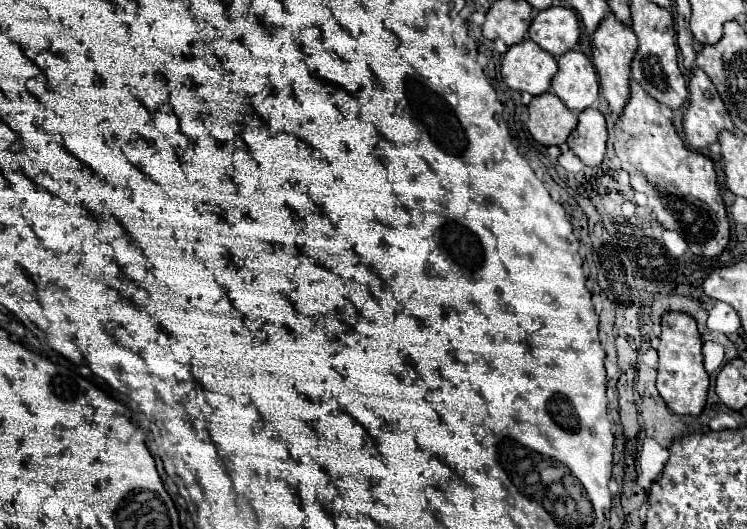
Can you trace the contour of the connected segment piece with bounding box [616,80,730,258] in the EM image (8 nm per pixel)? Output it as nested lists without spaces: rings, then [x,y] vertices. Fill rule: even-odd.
[[[634,80],[630,102],[626,104],[624,114],[616,126],[630,134],[628,142],[616,142],[616,154],[622,162],[622,168],[630,174],[630,182],[634,184],[636,192],[646,194],[658,222],[666,230],[674,230],[686,238],[686,242],[690,242],[690,250],[696,256],[714,258],[722,254],[730,240],[730,224],[724,200],[716,184],[712,160],[684,146],[674,124],[662,114],[660,104],[648,96]]]

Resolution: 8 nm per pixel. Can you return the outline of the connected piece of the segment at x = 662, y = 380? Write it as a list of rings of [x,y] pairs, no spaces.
[[[668,312],[662,318],[662,336],[658,348],[658,382],[656,388],[672,414],[700,416],[708,396],[708,372],[702,364],[702,340],[696,320],[682,312]]]

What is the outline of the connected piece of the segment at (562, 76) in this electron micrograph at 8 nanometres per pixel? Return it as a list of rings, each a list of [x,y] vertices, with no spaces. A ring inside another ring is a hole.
[[[566,52],[558,58],[558,72],[552,80],[554,94],[572,110],[582,112],[598,100],[598,76],[594,64],[582,52]]]

